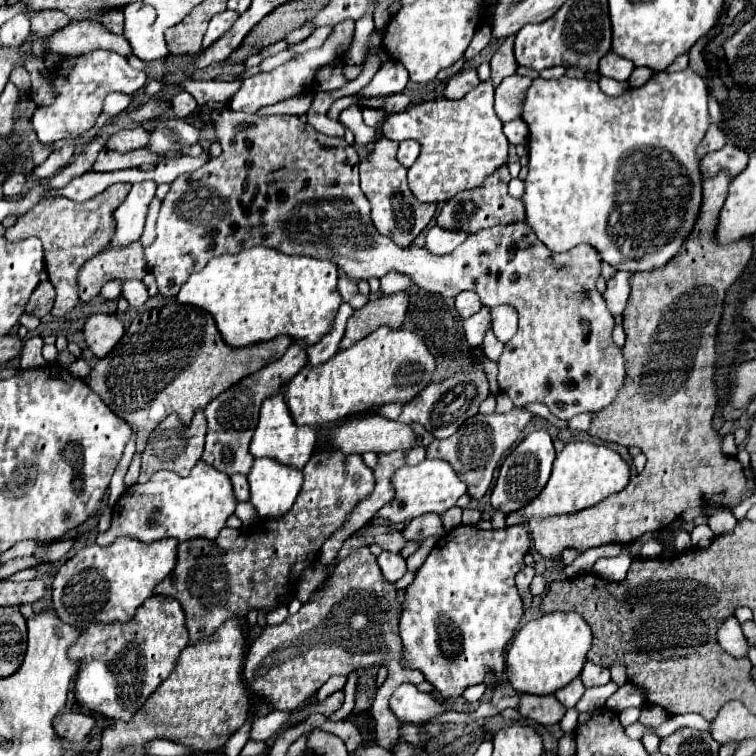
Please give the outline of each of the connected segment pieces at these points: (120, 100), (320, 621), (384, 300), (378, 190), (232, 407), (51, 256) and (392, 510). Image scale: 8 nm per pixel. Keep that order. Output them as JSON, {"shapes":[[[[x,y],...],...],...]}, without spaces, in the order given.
{"shapes":[[[[108,93],[106,101],[102,105],[102,115],[106,115],[108,119],[116,119],[128,105],[130,105],[132,97],[124,95],[124,93]]],[[[368,547],[354,549],[332,571],[328,585],[316,589],[298,613],[288,615],[278,625],[266,625],[260,637],[250,645],[244,663],[246,685],[264,695],[274,709],[294,711],[308,701],[332,675],[348,677],[352,671],[368,667],[386,667],[388,679],[380,687],[372,717],[376,719],[376,745],[392,749],[400,739],[400,721],[388,709],[392,691],[402,683],[422,683],[422,671],[402,665],[404,647],[398,631],[400,601],[394,583],[382,577],[376,557]]],[[[406,291],[394,295],[380,295],[378,299],[370,299],[362,309],[356,309],[354,315],[348,319],[344,339],[340,349],[354,345],[358,339],[366,337],[380,325],[390,325],[398,329],[404,321],[406,309],[410,303],[410,295]]],[[[380,137],[374,145],[372,155],[364,157],[360,163],[360,187],[366,195],[366,199],[372,205],[372,223],[376,225],[378,233],[390,235],[390,239],[398,247],[408,247],[416,235],[432,221],[436,213],[436,203],[422,203],[410,193],[406,169],[396,159],[396,145],[392,139]]],[[[294,341],[280,359],[276,359],[276,361],[268,363],[266,367],[258,369],[256,373],[244,377],[242,381],[238,381],[236,385],[232,385],[230,389],[220,393],[206,405],[208,439],[206,439],[206,447],[204,447],[204,455],[202,455],[202,459],[206,463],[214,465],[218,471],[222,471],[226,475],[232,475],[232,473],[246,475],[250,471],[254,457],[250,455],[248,445],[250,445],[250,439],[252,439],[256,423],[258,423],[260,405],[266,397],[274,397],[276,393],[280,393],[280,387],[284,383],[288,383],[308,363],[306,347],[308,345],[304,341]]],[[[114,183],[108,189],[104,189],[100,195],[76,203],[66,197],[44,197],[40,199],[28,213],[18,217],[16,225],[6,229],[6,237],[10,241],[32,237],[36,235],[44,245],[44,261],[46,271],[50,277],[50,283],[56,289],[56,303],[51,314],[54,317],[62,317],[68,311],[74,309],[78,299],[78,269],[96,253],[104,251],[106,245],[110,245],[110,237],[114,237],[114,211],[118,205],[126,199],[130,191],[130,183]]],[[[424,459],[422,463],[414,467],[400,467],[394,475],[394,489],[396,497],[388,505],[384,505],[378,511],[378,517],[384,517],[392,523],[406,523],[414,517],[420,517],[424,513],[438,513],[442,515],[450,507],[456,505],[456,501],[466,493],[466,483],[454,473],[454,469],[448,465],[448,461],[442,459]]]]}

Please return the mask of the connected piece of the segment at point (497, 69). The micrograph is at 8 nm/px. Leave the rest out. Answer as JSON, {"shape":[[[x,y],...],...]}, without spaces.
{"shape":[[[514,35],[506,37],[506,39],[502,41],[502,45],[496,49],[496,53],[492,55],[492,59],[490,59],[490,65],[492,65],[492,83],[494,83],[494,87],[498,87],[504,77],[516,73],[518,63],[516,63],[516,59],[514,59],[512,43],[514,43]]]}

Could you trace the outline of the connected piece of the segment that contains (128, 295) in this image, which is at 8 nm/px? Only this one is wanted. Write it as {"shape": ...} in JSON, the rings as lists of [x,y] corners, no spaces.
{"shape":[[[126,279],[126,281],[122,281],[122,293],[120,295],[130,303],[130,307],[140,307],[148,299],[148,289],[138,279]]]}

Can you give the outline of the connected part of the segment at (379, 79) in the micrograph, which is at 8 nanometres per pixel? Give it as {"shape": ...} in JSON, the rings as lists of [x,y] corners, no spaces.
{"shape":[[[386,61],[378,69],[374,79],[360,93],[356,93],[358,103],[362,103],[370,97],[388,97],[392,93],[400,93],[400,91],[404,91],[406,81],[408,81],[406,69],[398,61]]]}

